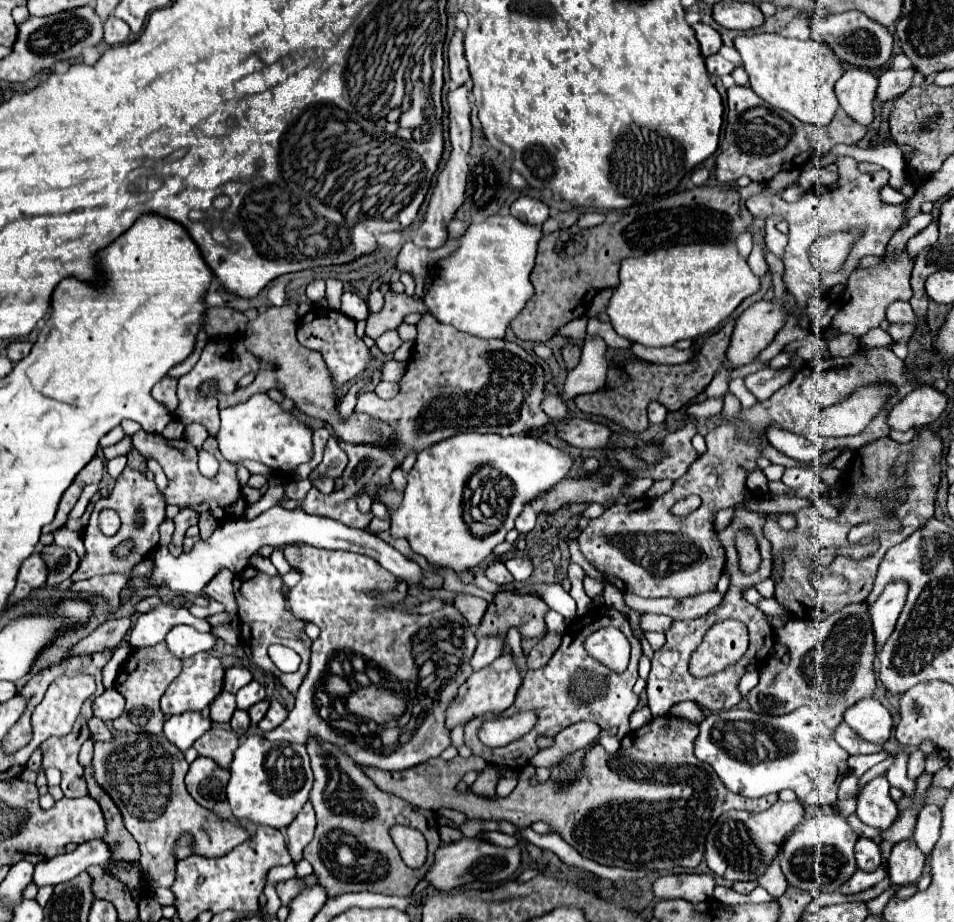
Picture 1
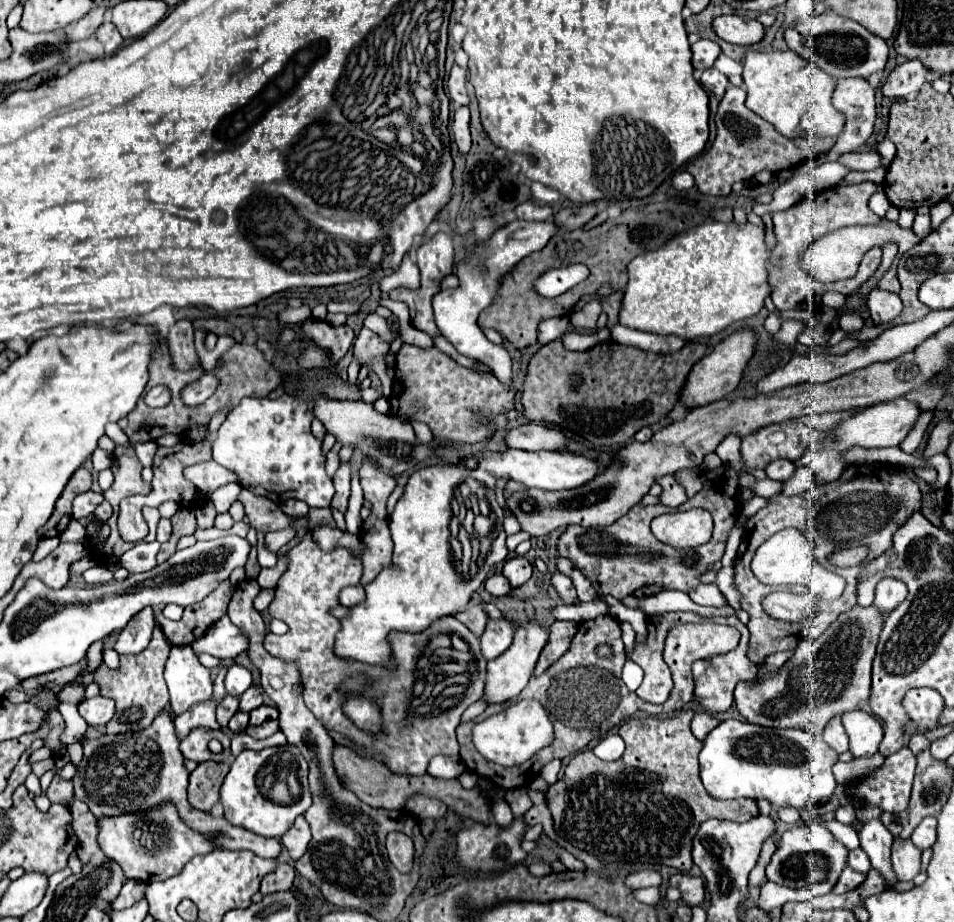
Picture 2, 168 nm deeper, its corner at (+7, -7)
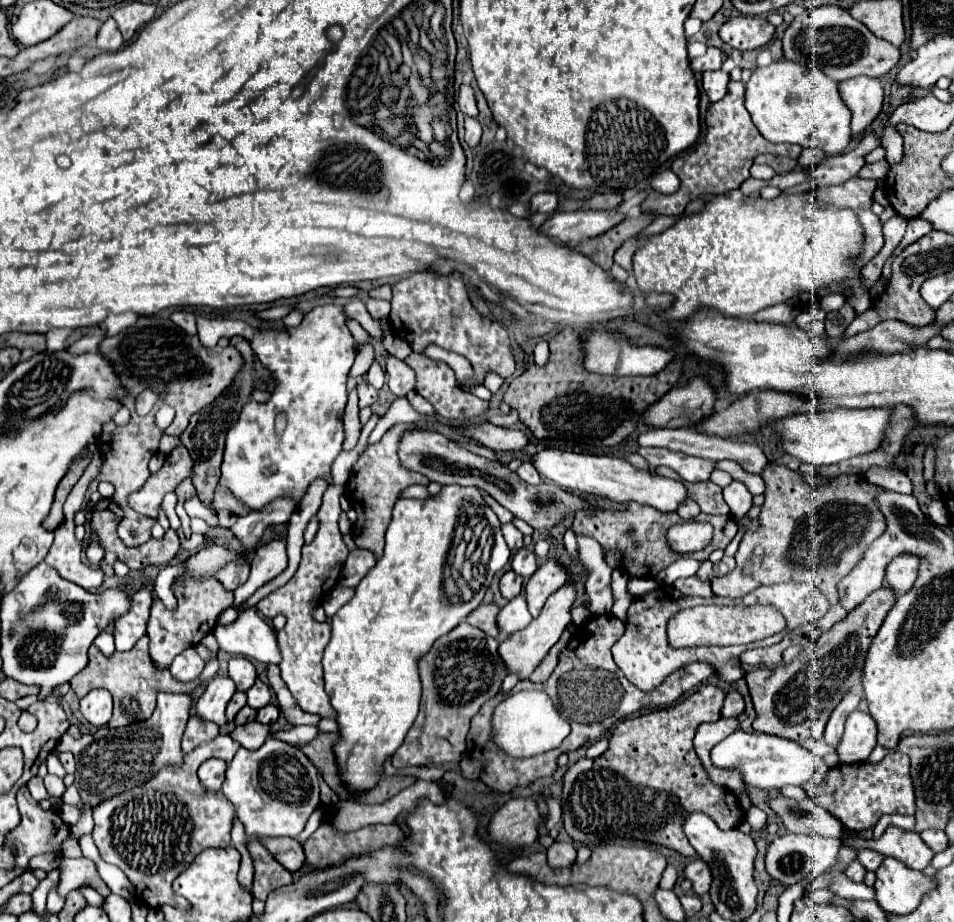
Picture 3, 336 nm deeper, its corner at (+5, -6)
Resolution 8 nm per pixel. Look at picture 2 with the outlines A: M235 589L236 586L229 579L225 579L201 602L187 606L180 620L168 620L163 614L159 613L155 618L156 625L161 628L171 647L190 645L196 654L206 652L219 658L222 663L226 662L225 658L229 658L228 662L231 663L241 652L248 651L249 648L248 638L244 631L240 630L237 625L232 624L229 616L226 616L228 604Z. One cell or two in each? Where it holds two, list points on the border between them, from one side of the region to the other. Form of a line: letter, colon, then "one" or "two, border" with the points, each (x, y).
A: two, border (225, 615), (201, 637), (189, 644)

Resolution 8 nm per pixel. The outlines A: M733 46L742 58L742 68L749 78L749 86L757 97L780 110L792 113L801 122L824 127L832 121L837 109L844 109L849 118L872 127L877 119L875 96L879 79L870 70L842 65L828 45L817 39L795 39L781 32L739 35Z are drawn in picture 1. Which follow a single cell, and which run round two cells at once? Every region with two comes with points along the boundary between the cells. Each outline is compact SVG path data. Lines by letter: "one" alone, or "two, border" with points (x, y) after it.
A: two, border (844, 67), (842, 74), (834, 84), (834, 93), (839, 107)

